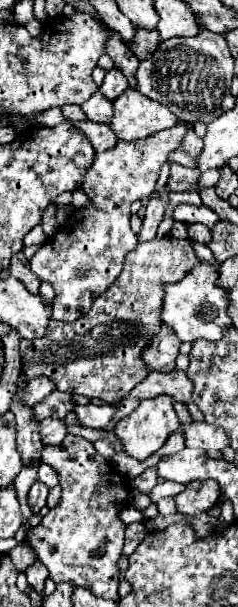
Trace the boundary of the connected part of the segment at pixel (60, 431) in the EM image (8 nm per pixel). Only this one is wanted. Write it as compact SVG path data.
M44 419L40 423L40 437L44 445L58 445L66 437L66 427L58 419Z

